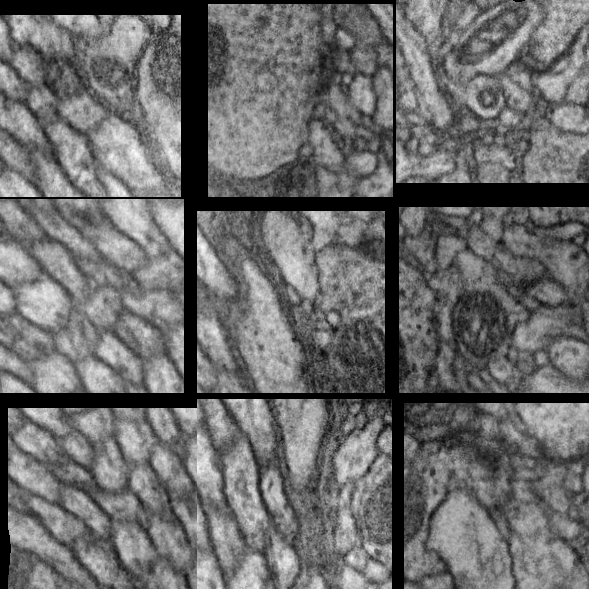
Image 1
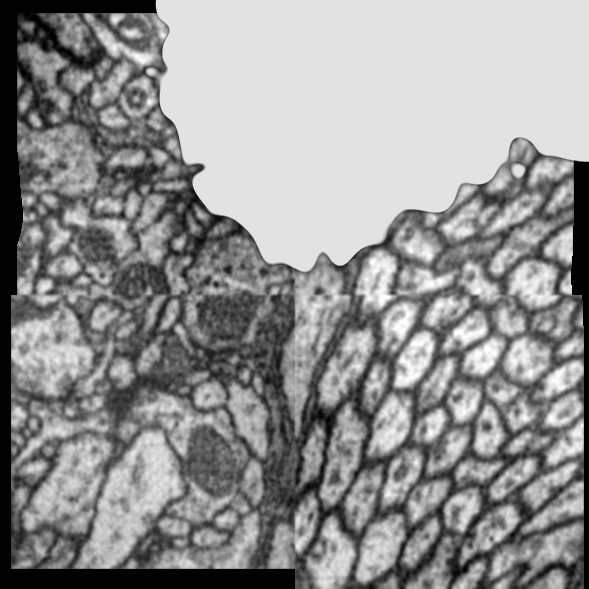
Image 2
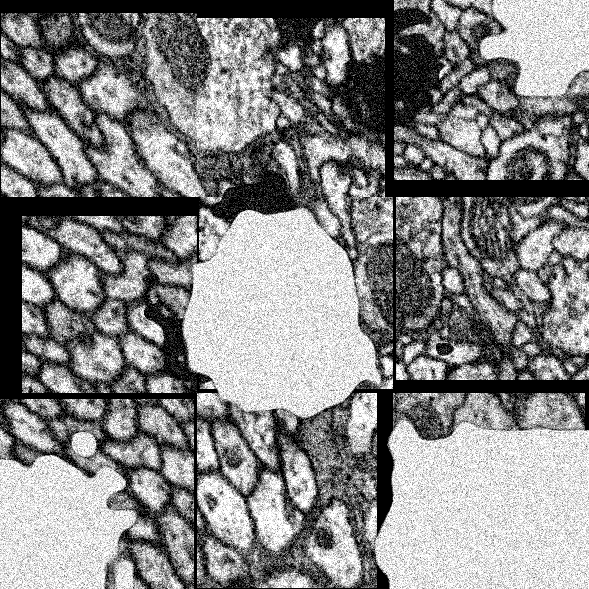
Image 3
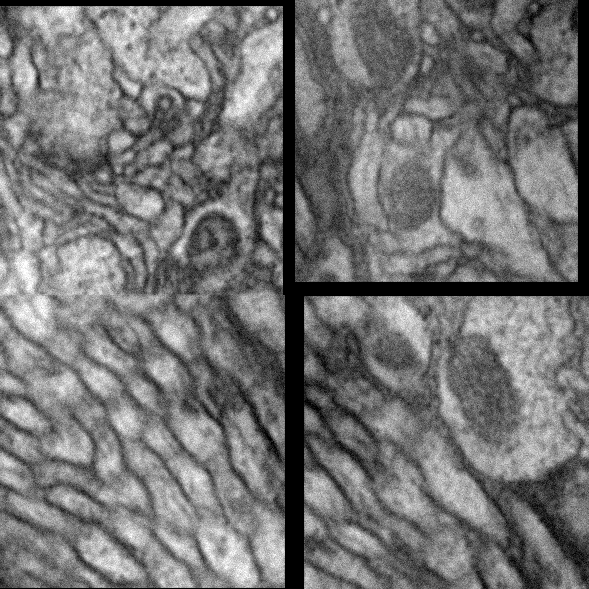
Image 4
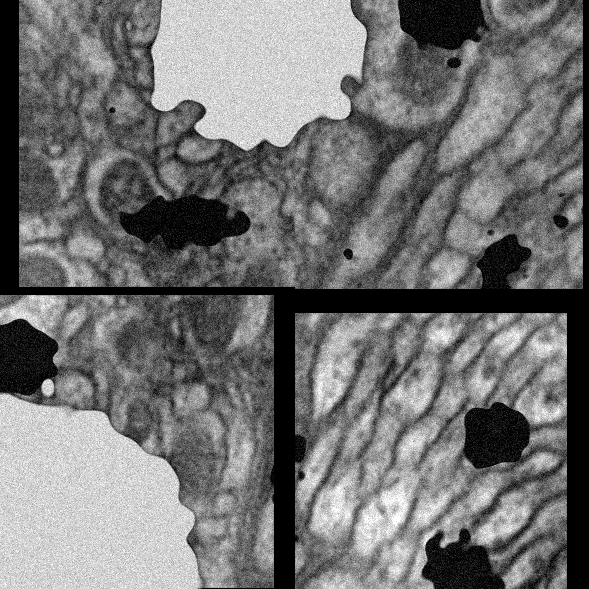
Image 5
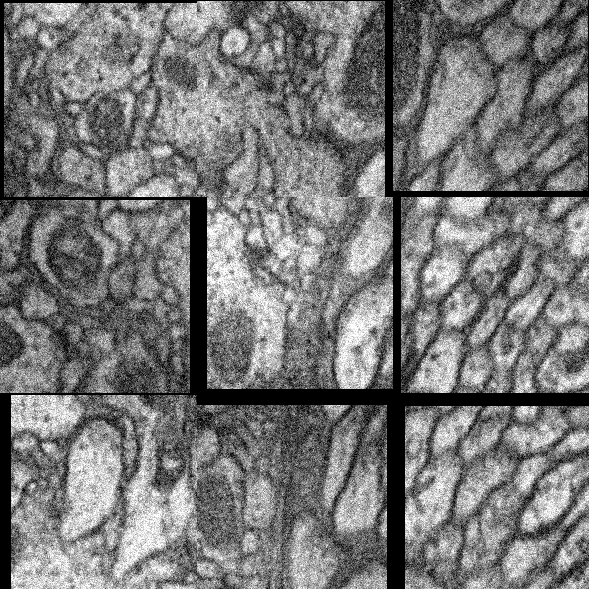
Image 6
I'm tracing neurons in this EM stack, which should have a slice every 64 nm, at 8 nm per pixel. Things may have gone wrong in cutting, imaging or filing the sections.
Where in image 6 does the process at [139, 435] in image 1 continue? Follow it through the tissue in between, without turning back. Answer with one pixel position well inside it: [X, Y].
[508, 343]

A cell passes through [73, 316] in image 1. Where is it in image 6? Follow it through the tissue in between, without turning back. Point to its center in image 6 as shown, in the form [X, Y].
[554, 265]

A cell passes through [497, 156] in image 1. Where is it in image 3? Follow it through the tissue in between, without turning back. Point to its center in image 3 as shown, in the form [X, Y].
[494, 95]

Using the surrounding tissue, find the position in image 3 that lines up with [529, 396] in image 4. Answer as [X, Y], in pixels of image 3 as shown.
[228, 65]

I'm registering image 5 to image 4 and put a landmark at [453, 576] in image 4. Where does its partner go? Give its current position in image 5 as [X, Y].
[474, 223]

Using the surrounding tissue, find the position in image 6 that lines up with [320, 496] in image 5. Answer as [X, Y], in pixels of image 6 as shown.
[341, 504]

